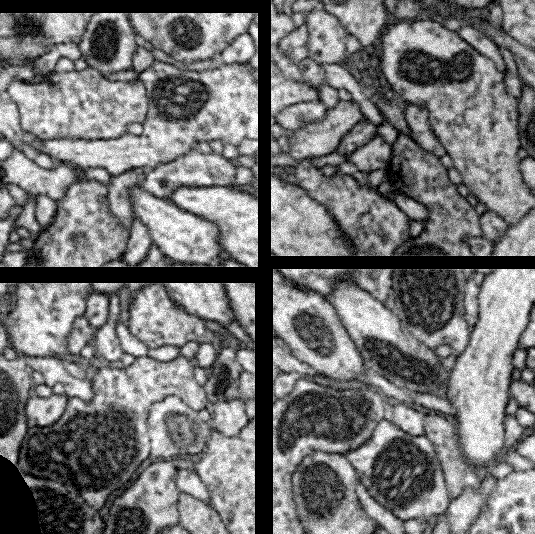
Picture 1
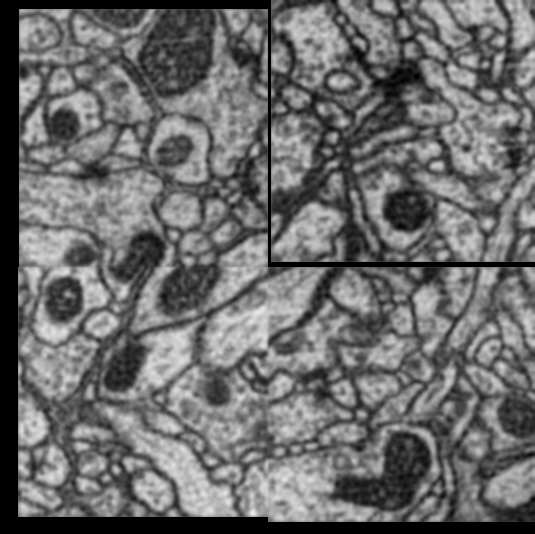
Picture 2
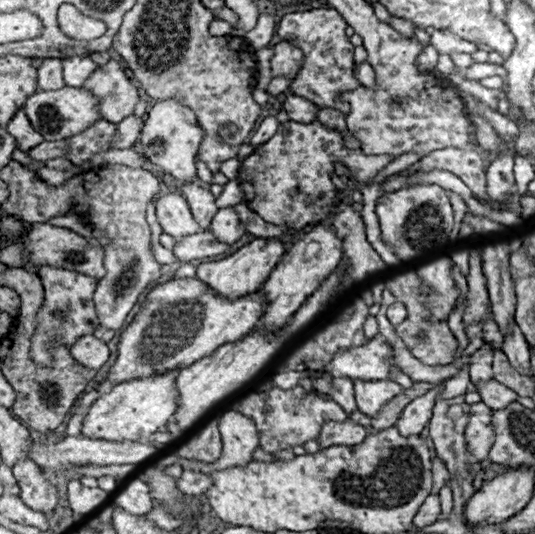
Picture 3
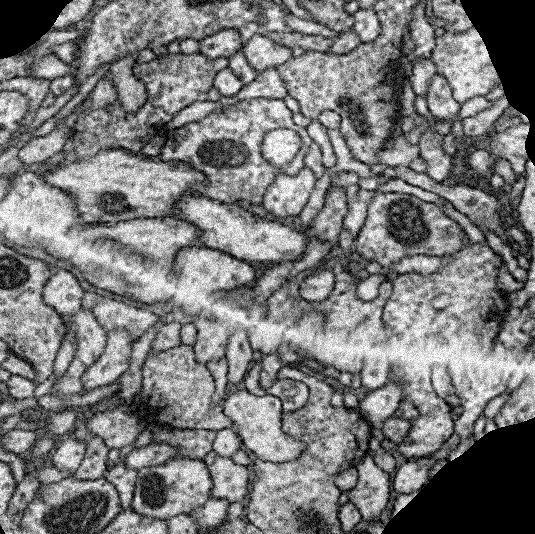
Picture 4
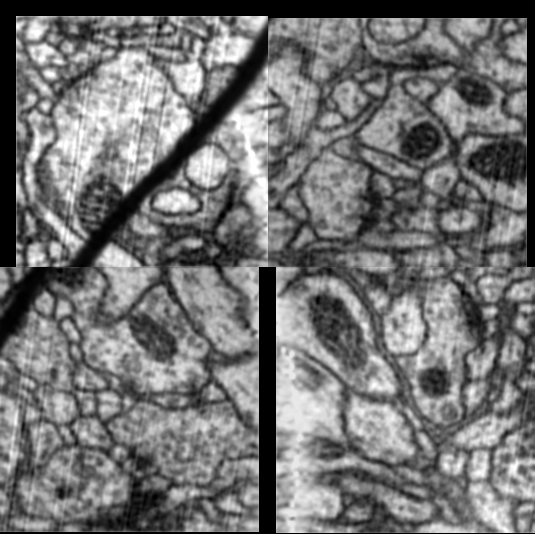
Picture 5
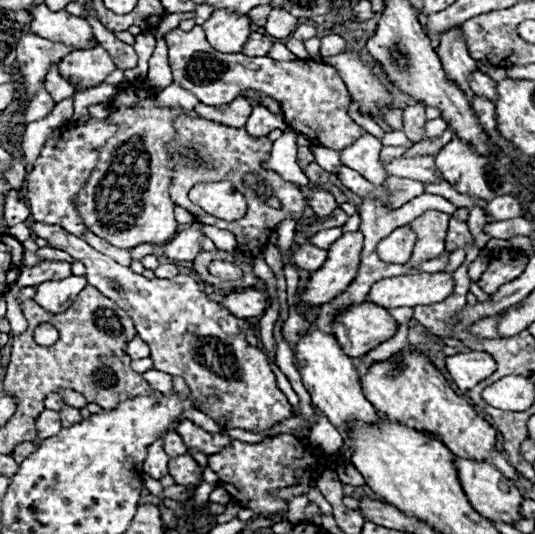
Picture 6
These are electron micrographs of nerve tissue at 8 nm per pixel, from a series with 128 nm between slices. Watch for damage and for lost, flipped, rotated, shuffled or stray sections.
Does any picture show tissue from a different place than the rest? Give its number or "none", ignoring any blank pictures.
none

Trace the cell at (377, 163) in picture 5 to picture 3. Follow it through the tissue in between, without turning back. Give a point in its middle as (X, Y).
(46, 151)

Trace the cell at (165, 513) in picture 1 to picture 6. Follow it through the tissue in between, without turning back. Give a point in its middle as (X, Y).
(414, 117)

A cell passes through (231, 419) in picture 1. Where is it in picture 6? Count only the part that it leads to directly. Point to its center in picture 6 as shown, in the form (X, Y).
(345, 257)

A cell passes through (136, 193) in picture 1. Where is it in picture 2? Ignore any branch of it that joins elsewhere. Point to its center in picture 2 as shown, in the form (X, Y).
(309, 233)

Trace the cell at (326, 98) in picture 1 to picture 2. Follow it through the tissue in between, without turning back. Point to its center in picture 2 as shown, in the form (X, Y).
(419, 369)

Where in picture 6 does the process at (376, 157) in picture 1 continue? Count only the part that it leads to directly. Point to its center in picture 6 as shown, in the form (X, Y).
(173, 442)

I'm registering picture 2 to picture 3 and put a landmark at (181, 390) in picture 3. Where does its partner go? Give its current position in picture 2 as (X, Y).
(187, 355)

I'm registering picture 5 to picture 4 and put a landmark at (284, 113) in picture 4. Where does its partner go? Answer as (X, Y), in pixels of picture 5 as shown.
(82, 340)

